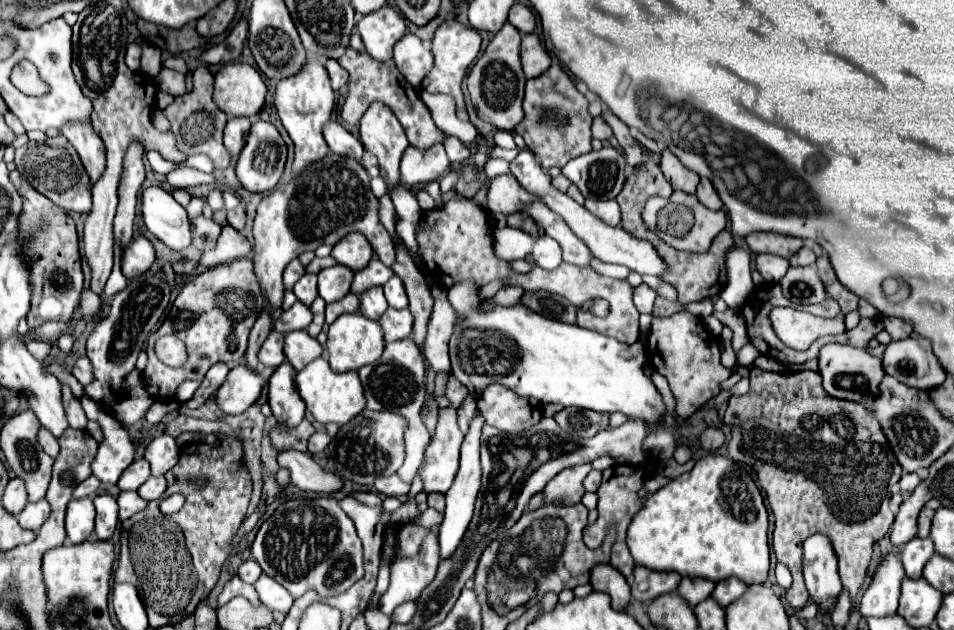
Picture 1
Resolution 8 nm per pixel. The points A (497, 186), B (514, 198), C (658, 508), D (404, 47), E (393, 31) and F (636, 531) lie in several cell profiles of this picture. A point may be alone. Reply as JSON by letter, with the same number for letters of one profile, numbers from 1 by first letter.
{"A":1,"B":1,"C":2,"D":3,"E":4,"F":2}

